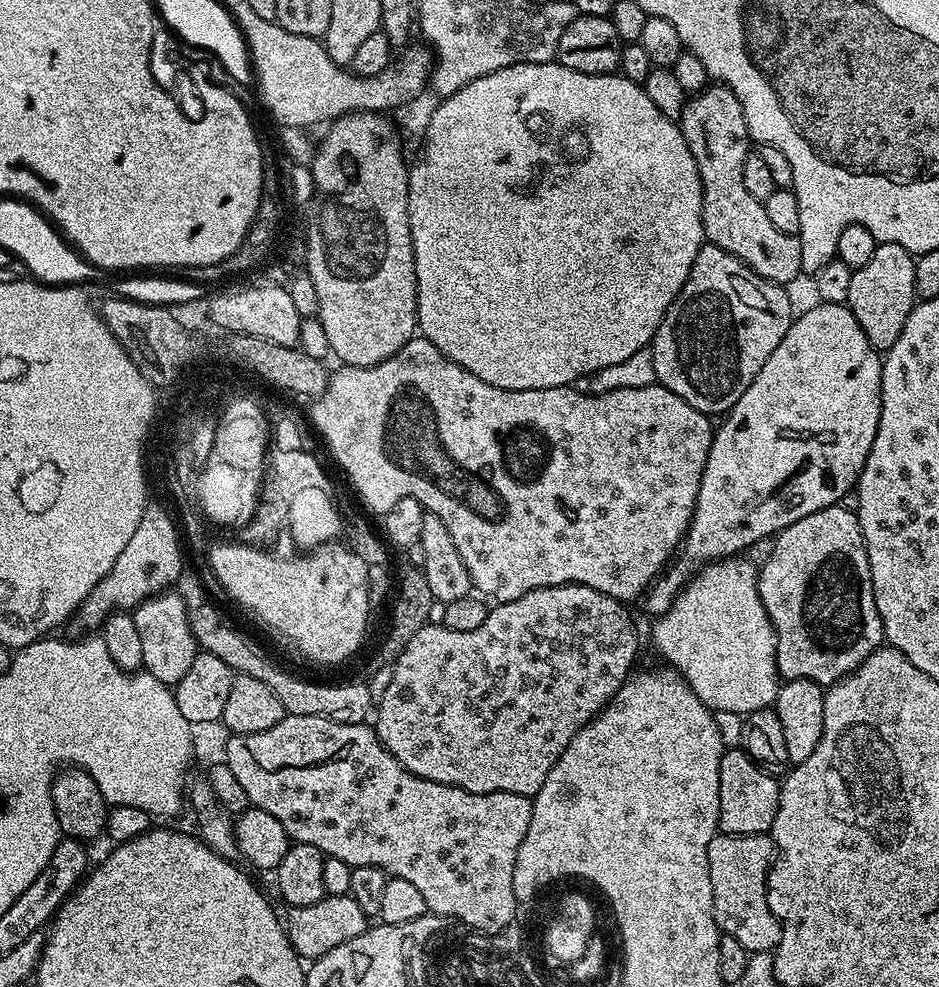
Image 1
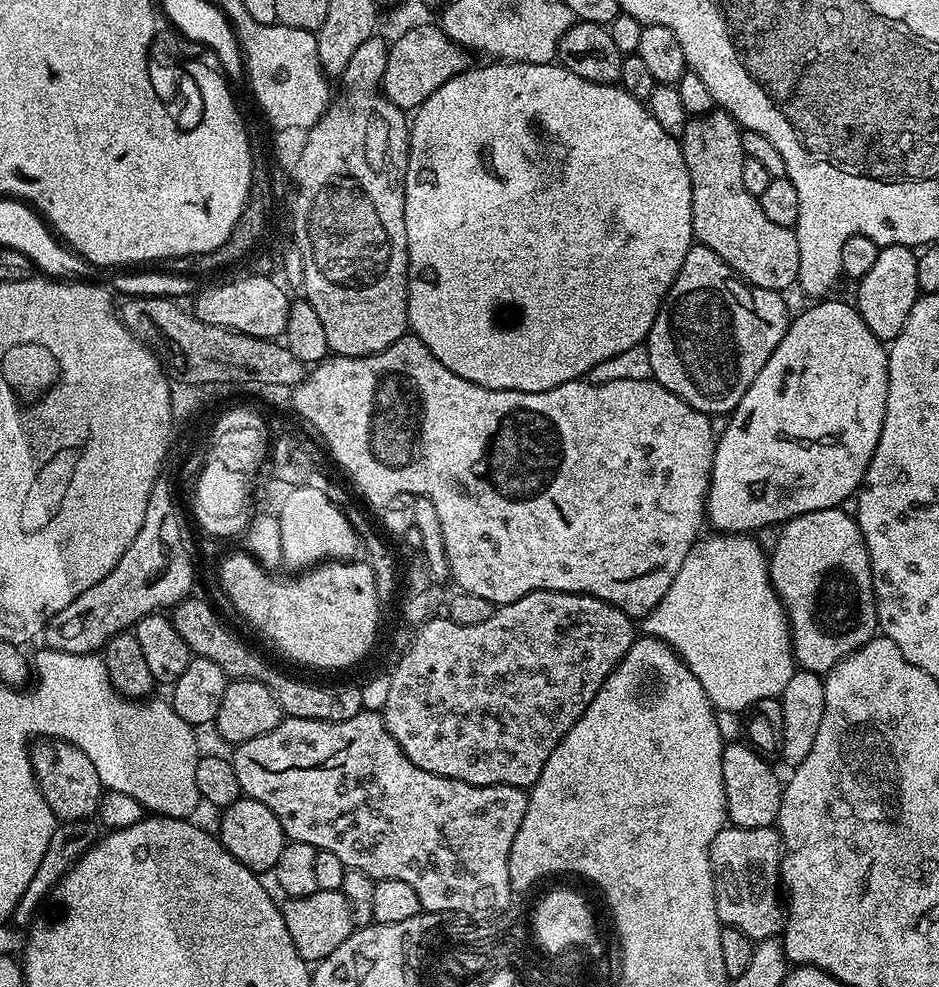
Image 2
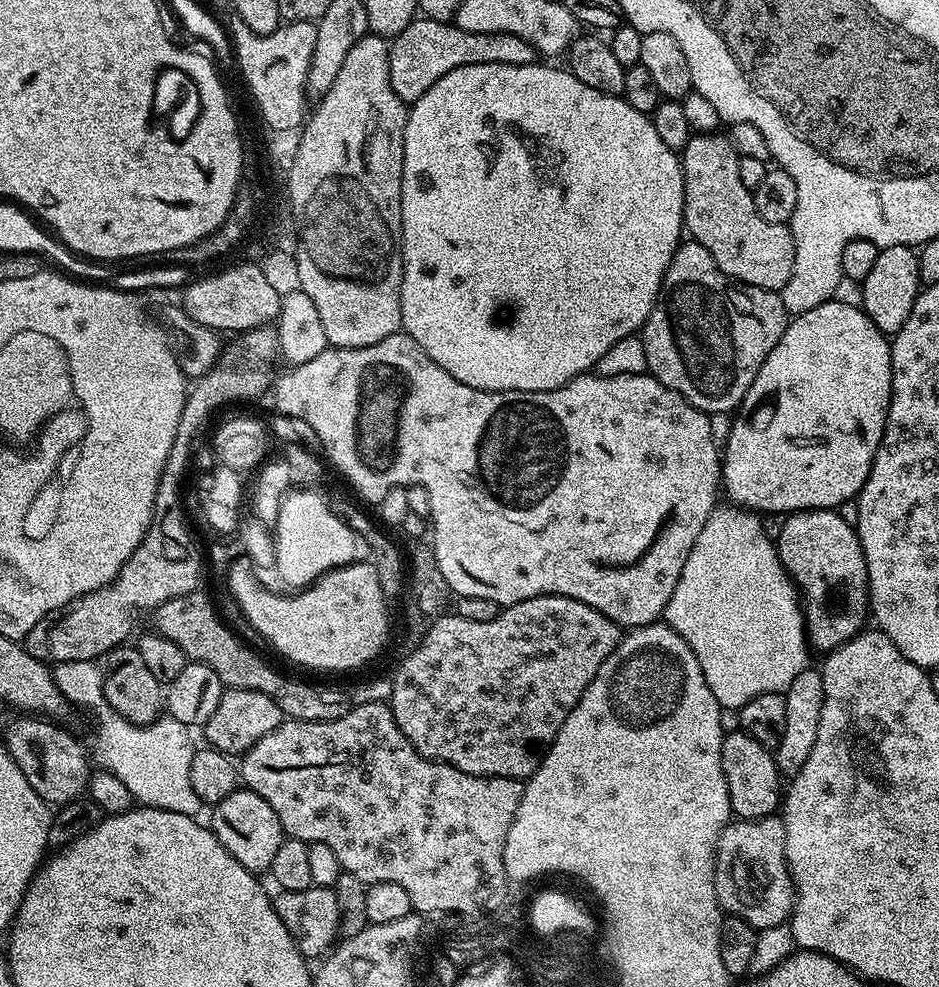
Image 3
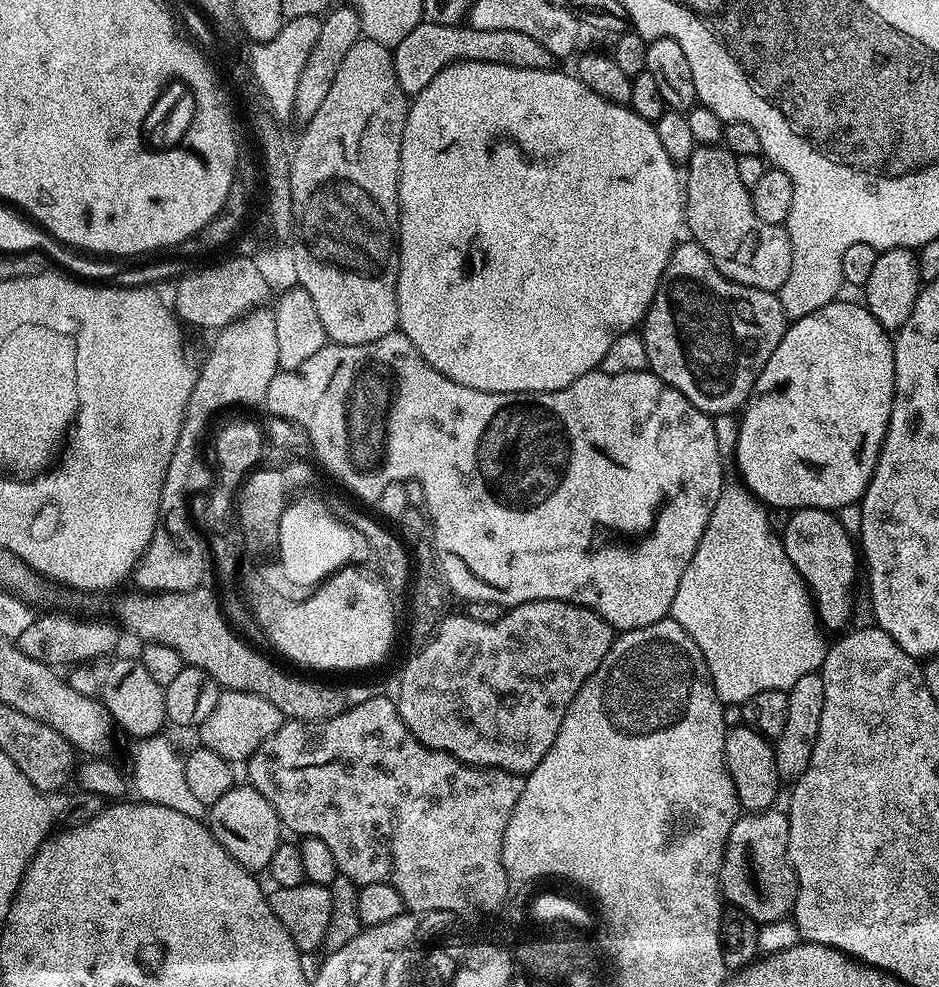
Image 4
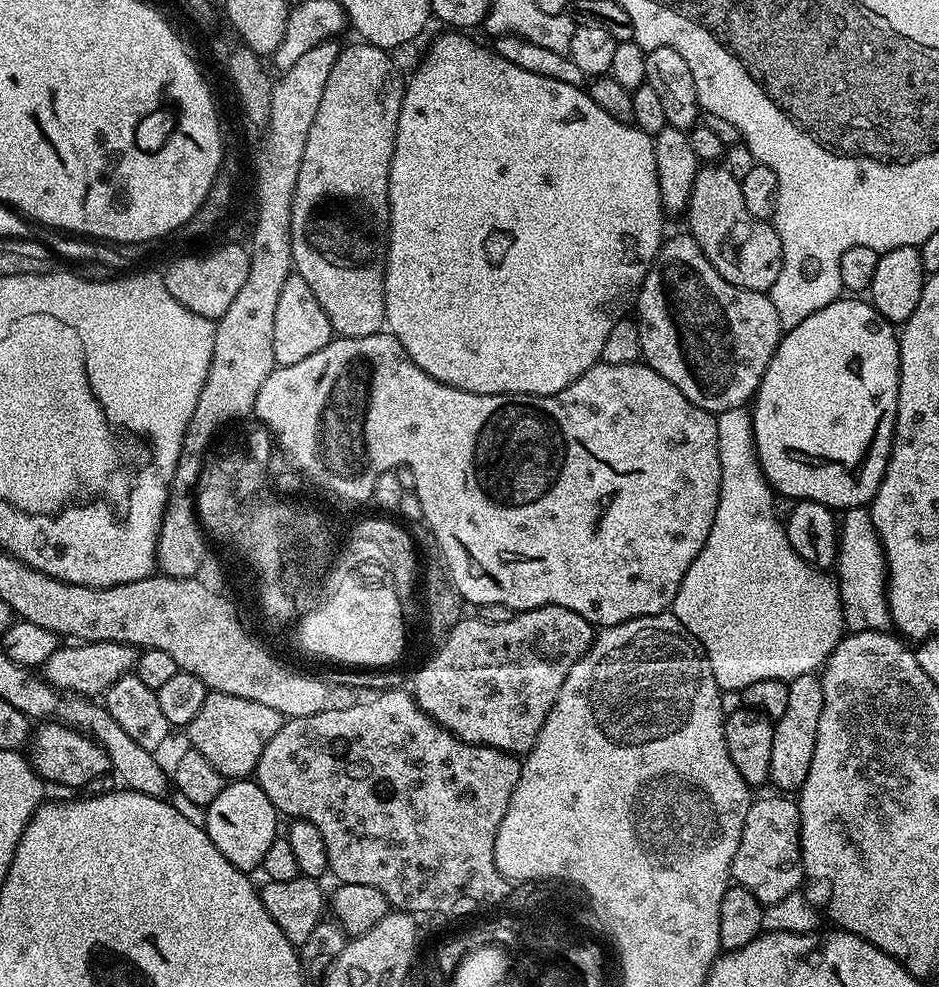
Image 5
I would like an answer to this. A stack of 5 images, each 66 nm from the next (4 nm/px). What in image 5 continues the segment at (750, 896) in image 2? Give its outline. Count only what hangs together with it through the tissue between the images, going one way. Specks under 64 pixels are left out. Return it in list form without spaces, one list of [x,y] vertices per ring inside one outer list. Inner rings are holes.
[[[784,794],[772,795],[776,796],[753,799],[750,810],[746,810],[746,826],[742,826],[742,842],[738,842],[731,874],[731,879],[739,887],[750,890],[750,894],[765,906],[782,902],[782,898],[797,891],[806,880],[800,853],[800,809],[797,801]]]

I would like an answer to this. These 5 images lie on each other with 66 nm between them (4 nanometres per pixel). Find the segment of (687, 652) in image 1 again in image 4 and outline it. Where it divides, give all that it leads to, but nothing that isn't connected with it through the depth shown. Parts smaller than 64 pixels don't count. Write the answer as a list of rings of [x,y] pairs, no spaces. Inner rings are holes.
[[[740,482],[729,483],[722,490],[702,542],[698,542],[698,550],[694,550],[682,582],[678,582],[670,616],[702,650],[712,685],[723,705],[747,705],[762,690],[787,692],[802,674],[820,671],[830,647],[820,629],[822,620],[813,593],[794,562],[790,562],[783,539],[770,526],[768,508]]]

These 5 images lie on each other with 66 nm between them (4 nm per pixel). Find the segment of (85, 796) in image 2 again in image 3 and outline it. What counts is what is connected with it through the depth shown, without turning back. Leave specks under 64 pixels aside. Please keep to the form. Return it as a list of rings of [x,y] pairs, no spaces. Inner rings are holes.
[[[32,714],[17,715],[17,720],[12,720],[4,728],[2,742],[8,748],[8,752],[14,758],[18,770],[26,774],[26,782],[34,786],[34,794],[38,794],[50,806],[65,806],[73,800],[79,800],[90,788],[90,752],[87,747],[80,745],[76,736],[71,736],[64,728],[59,728],[59,723],[48,718],[37,718]]]

